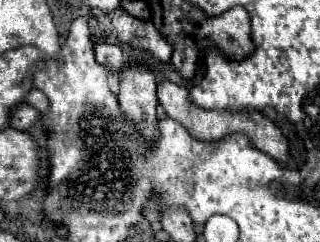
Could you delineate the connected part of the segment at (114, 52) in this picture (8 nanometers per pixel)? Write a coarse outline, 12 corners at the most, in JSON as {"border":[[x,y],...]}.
{"border":[[97,41],[95,59],[113,73],[123,69],[119,45]]}

